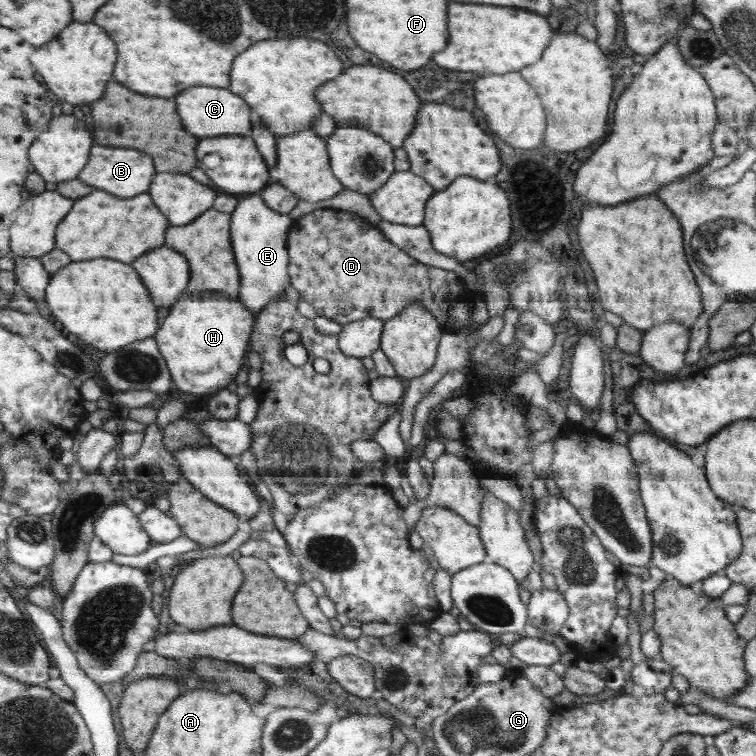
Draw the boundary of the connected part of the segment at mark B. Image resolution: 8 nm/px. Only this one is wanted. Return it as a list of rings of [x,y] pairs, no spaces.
[[[94,146],[94,156],[86,168],[86,172],[82,172],[82,180],[92,184],[92,186],[98,186],[102,190],[108,190],[108,192],[114,192],[118,196],[126,196],[126,198],[134,198],[138,194],[144,194],[144,192],[150,192],[152,188],[152,182],[156,178],[158,170],[156,164],[154,164],[154,158],[148,156],[146,152],[140,152],[136,148],[130,148],[130,150],[124,150],[124,148],[106,148],[106,146]]]

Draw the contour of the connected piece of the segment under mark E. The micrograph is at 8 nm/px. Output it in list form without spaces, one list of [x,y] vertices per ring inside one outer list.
[[[260,193],[250,198],[243,196],[231,215],[234,216],[234,252],[238,252],[238,264],[242,264],[242,296],[238,299],[256,314],[275,300],[297,305],[299,292],[289,278],[288,238],[292,217],[270,209]]]

